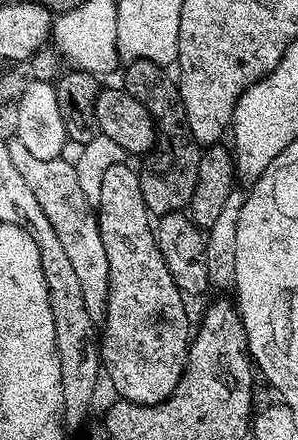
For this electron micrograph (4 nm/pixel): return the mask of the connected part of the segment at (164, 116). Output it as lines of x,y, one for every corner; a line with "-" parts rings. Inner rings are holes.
147,59
127,62
125,67
121,72
121,86
146,106
154,119
155,127
158,128
156,146
148,159
150,171
138,171
144,205
154,217
181,211
189,204
196,187
203,148
186,127
186,110
178,92
178,85
171,76
170,79
166,76
167,68
160,63
149,63

